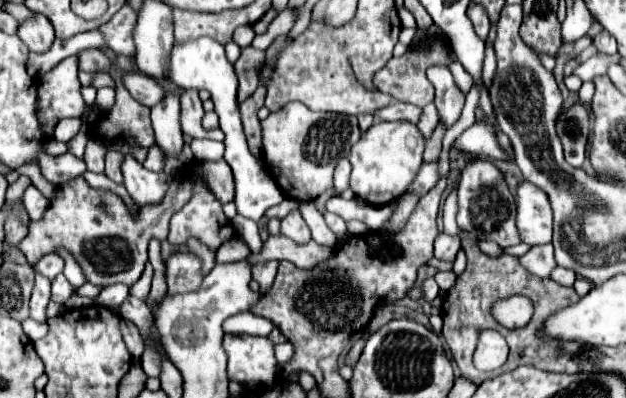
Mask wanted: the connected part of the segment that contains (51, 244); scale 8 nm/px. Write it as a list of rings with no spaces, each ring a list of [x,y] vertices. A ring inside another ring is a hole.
[[[77,177],[65,185],[57,187],[57,199],[51,203],[41,221],[29,225],[27,237],[19,243],[27,261],[35,265],[39,257],[51,253],[55,247],[69,249],[79,261],[89,283],[97,287],[107,287],[123,283],[131,287],[139,281],[147,263],[147,243],[151,237],[167,239],[169,219],[191,199],[191,183],[187,179],[173,181],[167,195],[157,207],[145,207],[139,211],[139,219],[133,219],[121,201],[111,191],[101,193],[87,185],[83,177]]]

